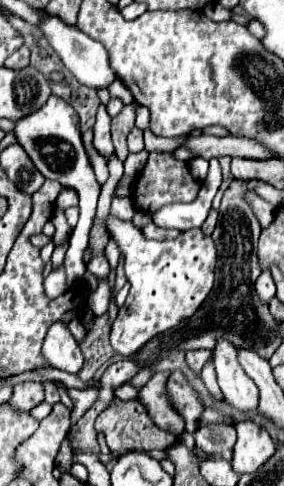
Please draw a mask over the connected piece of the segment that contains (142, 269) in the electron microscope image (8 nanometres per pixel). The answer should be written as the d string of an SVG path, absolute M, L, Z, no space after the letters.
M106 218L106 232L118 242L124 258L126 278L130 282L130 294L124 306L118 310L118 318L112 324L110 344L122 354L136 354L152 336L176 328L180 322L192 318L202 306L204 298L214 286L216 268L216 246L210 236L200 228L184 230L174 240L146 240L132 222L122 222L118 218Z

